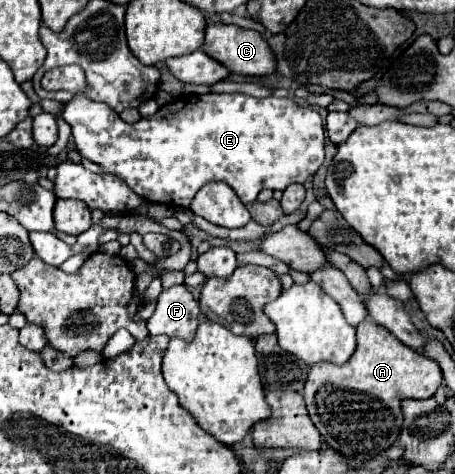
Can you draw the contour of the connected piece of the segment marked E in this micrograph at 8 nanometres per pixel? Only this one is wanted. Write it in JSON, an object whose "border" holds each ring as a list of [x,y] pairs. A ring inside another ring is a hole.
{"border":[[[66,65],[48,71],[42,79],[42,87],[74,93],[74,97],[64,105],[62,117],[72,127],[72,137],[80,155],[102,165],[106,173],[120,177],[136,195],[150,203],[186,209],[200,187],[210,181],[224,181],[234,189],[240,201],[248,205],[256,201],[262,189],[284,191],[290,183],[304,183],[324,161],[324,127],[320,113],[310,105],[298,105],[290,97],[256,99],[240,93],[182,95],[174,103],[160,107],[150,119],[140,119],[138,123],[130,125],[124,123],[114,109],[92,101],[86,95],[86,77],[78,65]]]}

